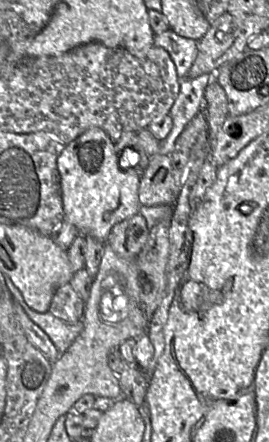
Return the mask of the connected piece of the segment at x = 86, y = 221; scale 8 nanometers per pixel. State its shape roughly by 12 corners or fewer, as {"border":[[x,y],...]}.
{"border":[[92,127],[57,158],[64,221],[105,244],[141,205],[121,168]]}

